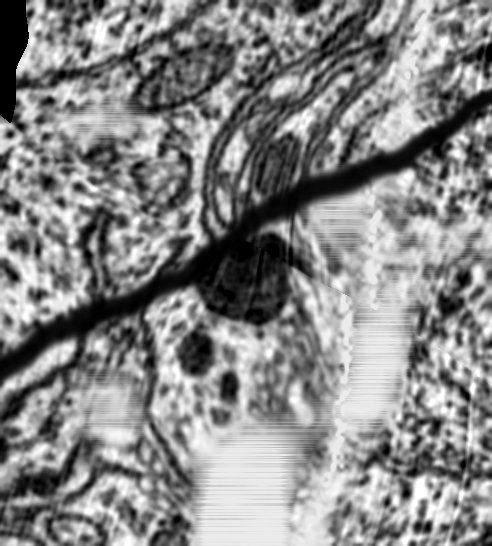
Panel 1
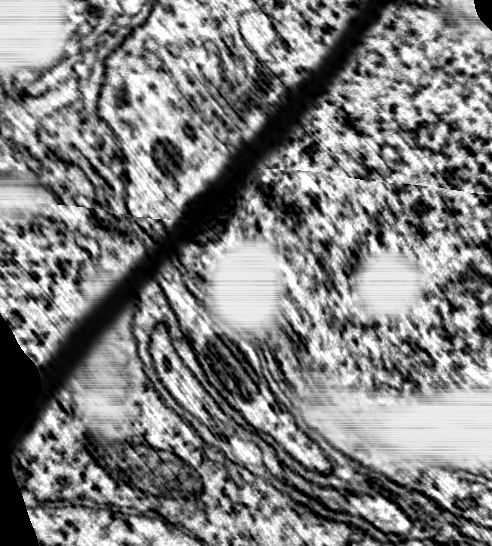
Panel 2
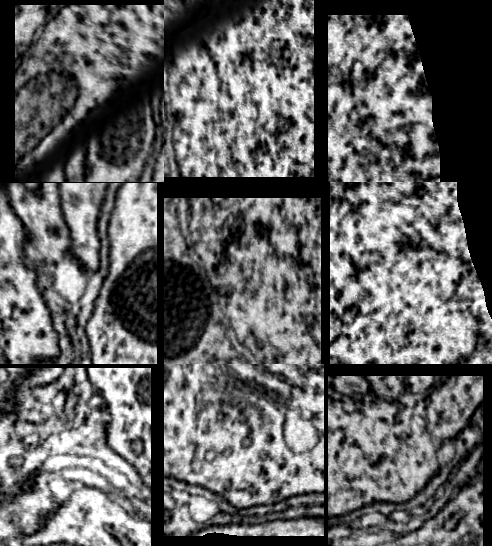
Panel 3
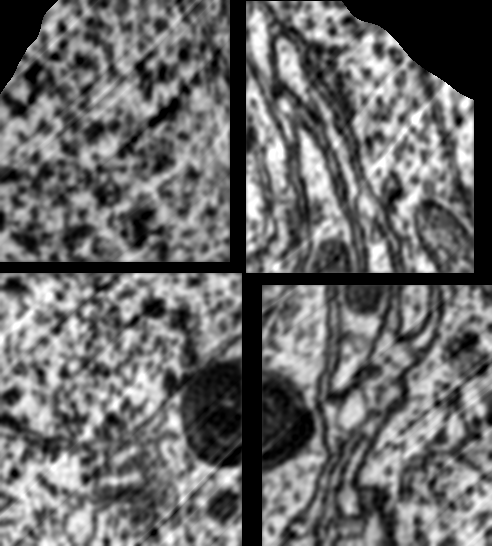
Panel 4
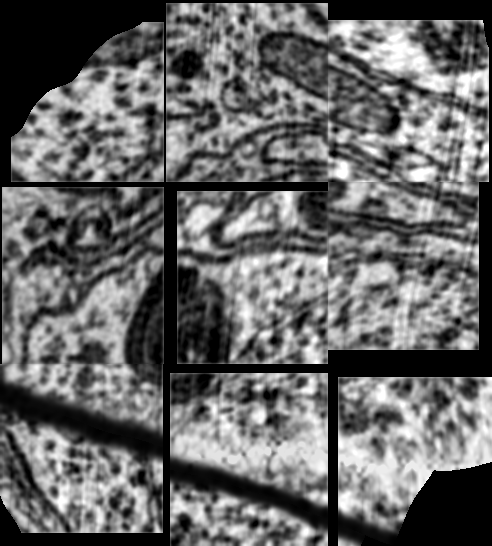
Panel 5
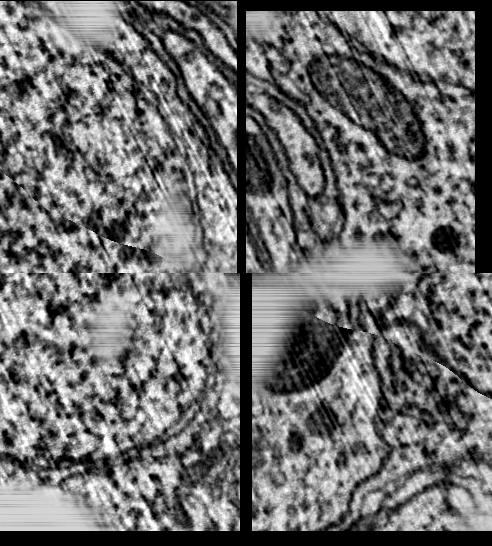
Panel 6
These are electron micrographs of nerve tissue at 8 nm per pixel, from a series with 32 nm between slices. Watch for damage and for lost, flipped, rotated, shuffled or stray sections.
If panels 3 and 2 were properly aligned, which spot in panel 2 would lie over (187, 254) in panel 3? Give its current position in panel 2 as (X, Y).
(238, 224)

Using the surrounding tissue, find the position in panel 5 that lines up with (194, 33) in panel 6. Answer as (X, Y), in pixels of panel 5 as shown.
(459, 196)

